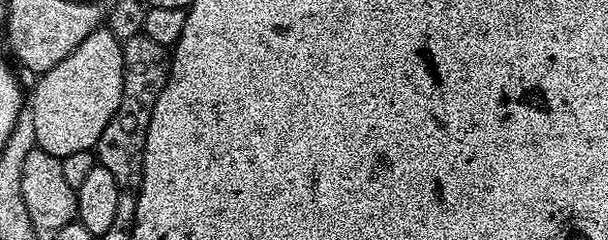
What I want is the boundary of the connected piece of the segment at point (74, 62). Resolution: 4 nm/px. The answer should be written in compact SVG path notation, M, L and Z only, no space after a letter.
M107 27L95 28L72 53L58 66L43 73L40 80L30 92L30 111L34 118L34 134L36 147L61 158L79 152L90 152L102 138L102 130L106 130L106 122L114 118L114 110L122 102L122 78L124 77L124 45L117 36L109 32Z

